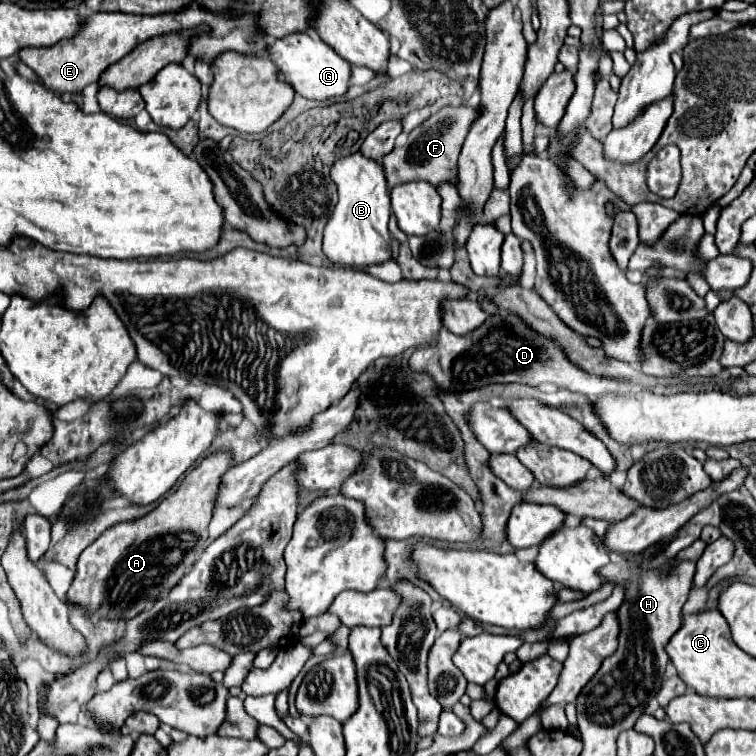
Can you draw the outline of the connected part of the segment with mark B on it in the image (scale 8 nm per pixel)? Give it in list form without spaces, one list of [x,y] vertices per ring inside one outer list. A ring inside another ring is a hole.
[[[352,153],[334,163],[332,179],[338,185],[338,203],[324,229],[322,253],[328,265],[370,267],[382,265],[388,259],[392,259],[390,251],[392,235],[388,231],[390,199],[382,167],[360,153]]]

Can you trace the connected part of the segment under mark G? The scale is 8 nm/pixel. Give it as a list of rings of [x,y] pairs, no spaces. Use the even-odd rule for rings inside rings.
[[[294,33],[282,39],[276,39],[268,47],[270,59],[280,69],[280,79],[292,83],[298,95],[314,101],[336,101],[348,93],[352,69],[350,63],[344,61],[332,47],[328,47],[314,33]]]

